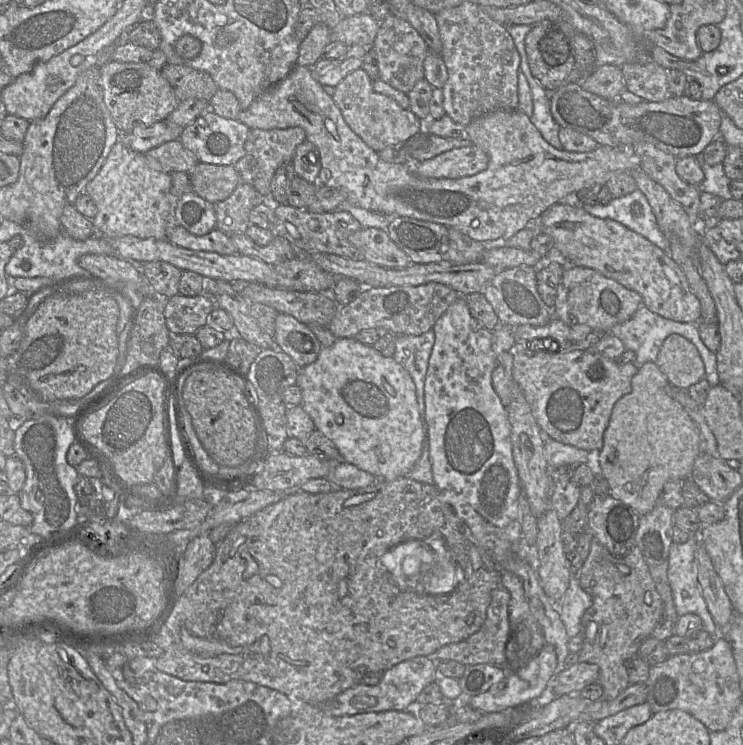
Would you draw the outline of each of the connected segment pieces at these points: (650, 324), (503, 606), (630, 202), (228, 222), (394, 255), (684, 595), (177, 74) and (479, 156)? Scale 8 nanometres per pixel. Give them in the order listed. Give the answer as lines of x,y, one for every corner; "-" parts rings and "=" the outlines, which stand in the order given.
642,305
630,319
612,327
609,333
619,338
626,349
632,350
636,354
635,364
637,364
638,367
646,362
656,362
661,345
669,335
682,335
691,341
698,349
705,366
705,378
708,380
709,384
711,386
720,385
716,353
710,351
703,343
697,324
695,323
669,320
650,311
645,305
=
503,586
495,588
491,592
491,602
487,609
487,617
482,627
467,639
447,644
436,651
436,661
454,660
464,665
492,664
504,667
511,665
511,657
507,655
507,643
511,636
511,625
509,621
509,603
511,595
=
639,188
624,197
613,198
608,204
582,205
582,208
595,217
619,222
670,255
669,241
660,230
652,207
=
240,181
229,197
215,204
215,228
227,236
246,233
250,211
263,199
251,185
=
362,227
349,236
349,241
363,254
364,260
381,267
405,269
412,264
385,229
=
692,536
687,542
672,543
669,551
668,580
672,590
677,615
695,614
703,623
703,630
714,637
721,635
712,619
698,581
698,568
695,561
695,549
698,536
=
166,63
160,73
173,88
179,102
190,98
209,102
219,89
207,72
188,66
=
472,144
443,152
421,163
413,163
414,173
423,178
457,179
473,176
489,165
488,155

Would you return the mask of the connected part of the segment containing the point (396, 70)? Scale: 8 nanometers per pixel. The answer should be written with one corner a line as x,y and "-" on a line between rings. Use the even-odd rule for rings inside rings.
391,13
380,21
371,48
378,60
379,79
391,87
407,94
418,81
424,79
424,60
431,50
413,26
401,17

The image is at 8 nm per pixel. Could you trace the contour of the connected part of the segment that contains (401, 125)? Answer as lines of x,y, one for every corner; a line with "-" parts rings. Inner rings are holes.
362,68
350,72
334,88
332,99
338,106
348,126
373,150
382,151
387,147
398,147
423,132
424,121
410,109
402,108
395,100
373,89
373,81

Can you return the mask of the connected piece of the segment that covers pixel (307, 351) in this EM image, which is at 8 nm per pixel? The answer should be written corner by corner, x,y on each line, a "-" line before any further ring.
278,313
275,319
274,340
277,348
290,356
299,368
314,362
322,348
306,324
285,313

